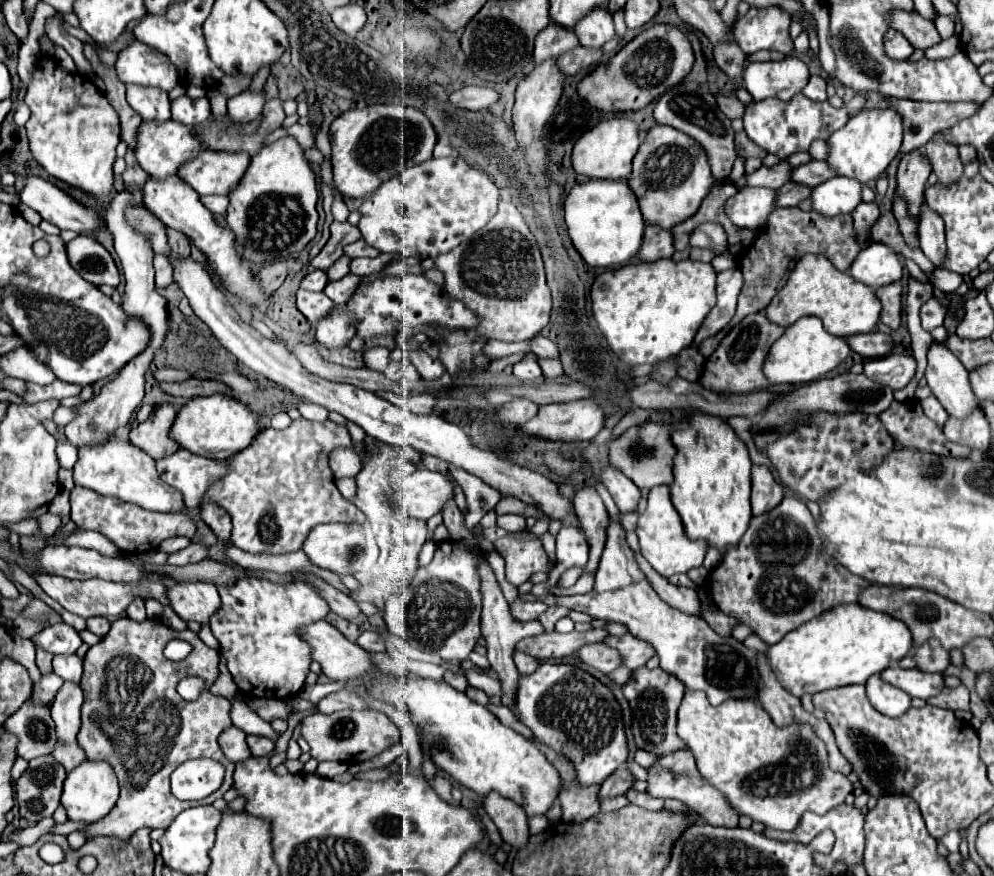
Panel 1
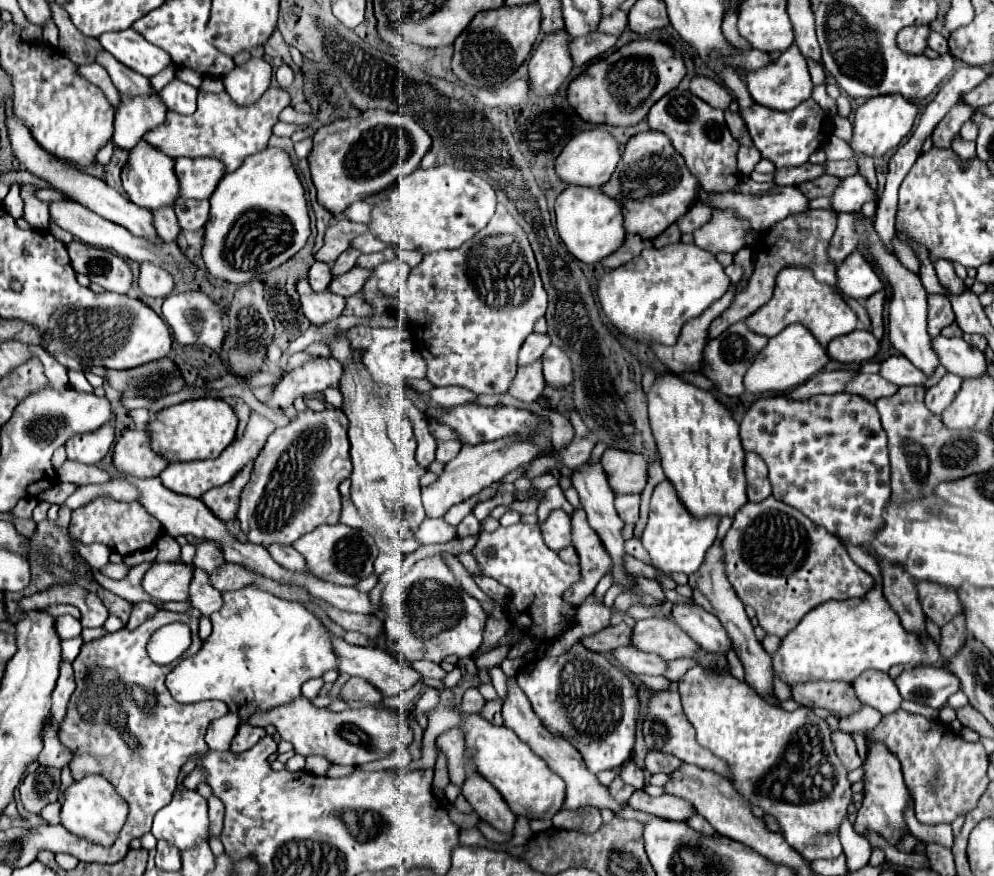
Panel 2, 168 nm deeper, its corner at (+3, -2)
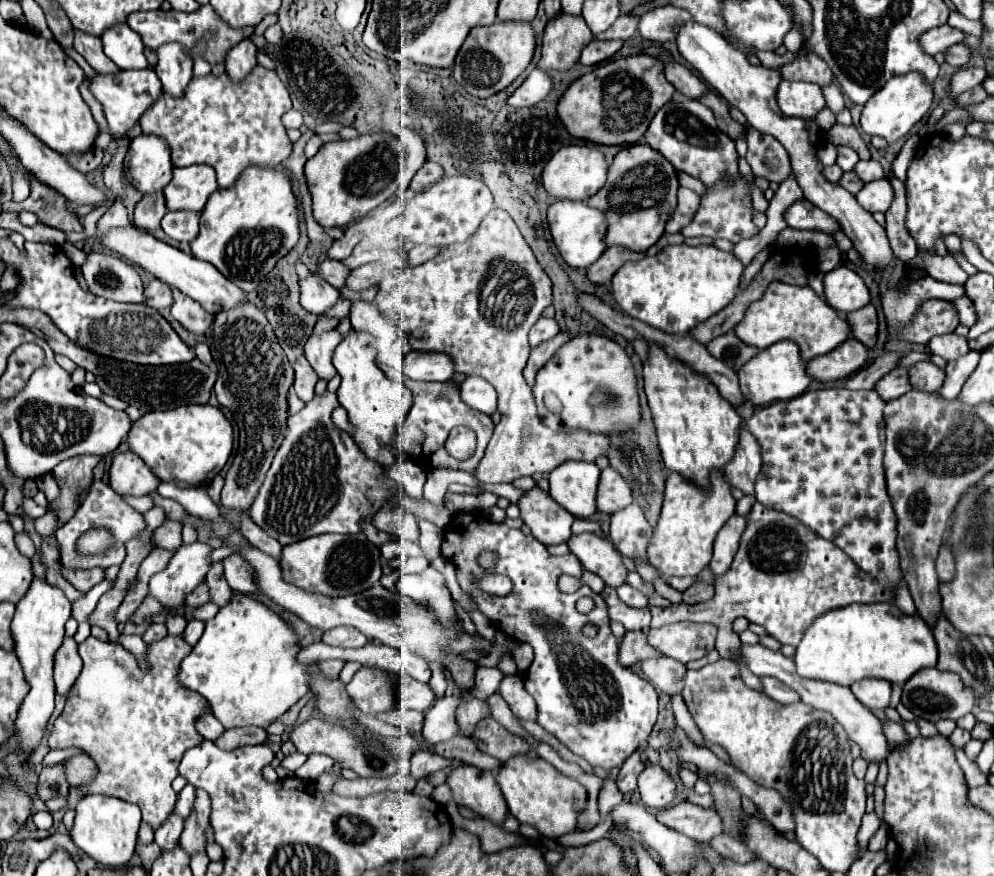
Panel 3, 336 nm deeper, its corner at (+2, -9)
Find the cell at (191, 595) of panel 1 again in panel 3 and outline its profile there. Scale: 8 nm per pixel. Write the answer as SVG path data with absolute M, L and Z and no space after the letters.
M212 563L210 571L206 575L206 583L208 583L208 591L212 595L212 603L216 603L218 607L228 605L228 601L232 597L232 589L228 587L228 583L224 579L222 563Z

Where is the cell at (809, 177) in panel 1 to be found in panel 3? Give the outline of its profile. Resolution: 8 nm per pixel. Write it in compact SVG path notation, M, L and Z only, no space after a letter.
M858 161L856 167L852 169L864 183L868 181L876 181L876 179L882 179L884 173L882 173L882 165L878 161Z

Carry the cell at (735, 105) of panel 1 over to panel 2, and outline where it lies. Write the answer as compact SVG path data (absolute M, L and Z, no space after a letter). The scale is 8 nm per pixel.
M693 76L693 78L691 78L691 84L689 84L689 90L691 90L695 96L699 96L701 100L705 100L707 104L711 104L711 106L715 106L715 108L721 108L721 110L729 108L729 104L731 104L729 92L727 92L719 82L715 82L715 80L711 80L711 78Z

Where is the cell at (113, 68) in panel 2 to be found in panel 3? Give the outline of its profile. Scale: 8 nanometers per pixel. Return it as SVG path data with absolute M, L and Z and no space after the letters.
M82 31L74 33L74 49L90 63L90 67L100 73L100 75L116 75L120 69L116 67L116 63L112 63L112 59L108 59L102 51L102 43L100 37L92 37L86 35Z

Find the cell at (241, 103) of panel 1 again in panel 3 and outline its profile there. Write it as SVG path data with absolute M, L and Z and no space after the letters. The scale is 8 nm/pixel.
M244 39L236 47L232 47L228 53L228 59L226 59L228 77L232 81L246 79L252 73L252 69L258 65L256 53L258 53L258 49L250 39Z

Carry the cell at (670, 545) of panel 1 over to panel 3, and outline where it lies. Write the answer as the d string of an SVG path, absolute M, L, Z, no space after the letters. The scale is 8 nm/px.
M670 473L666 479L660 519L646 549L650 565L654 565L666 577L696 577L712 559L712 543L716 533L734 515L736 501L730 495L726 479L720 473L714 473L712 477L712 493L706 495L702 489L686 483L686 479L676 473Z

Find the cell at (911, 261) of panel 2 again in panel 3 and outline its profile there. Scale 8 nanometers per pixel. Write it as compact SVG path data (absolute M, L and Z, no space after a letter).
M896 177L890 179L892 187L894 187L894 201L890 205L890 209L886 211L886 235L890 239L890 247L896 253L898 259L902 259L904 263L916 257L916 243L910 237L910 233L904 227L904 217L906 217L906 191L904 191L904 183Z

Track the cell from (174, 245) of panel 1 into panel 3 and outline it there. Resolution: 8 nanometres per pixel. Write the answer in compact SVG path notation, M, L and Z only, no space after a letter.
M162 193L144 195L142 201L134 209L134 225L144 231L160 229L160 221L166 213L168 213L168 209L166 209Z

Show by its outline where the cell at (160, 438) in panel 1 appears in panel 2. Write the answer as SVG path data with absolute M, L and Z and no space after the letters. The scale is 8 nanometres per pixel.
M127 430L113 448L113 466L129 476L153 478L165 470L167 460L151 450L145 430Z

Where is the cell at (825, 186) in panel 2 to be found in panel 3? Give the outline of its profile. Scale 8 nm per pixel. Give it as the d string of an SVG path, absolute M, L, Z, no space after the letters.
M844 173L844 175L840 177L838 185L840 185L840 187L844 187L846 191L850 191L852 195L856 195L856 193L862 189L862 185L864 185L864 183L862 183L854 173Z

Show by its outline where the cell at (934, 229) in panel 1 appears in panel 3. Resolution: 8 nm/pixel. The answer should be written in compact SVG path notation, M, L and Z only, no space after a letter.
M958 297L952 301L954 307L956 307L956 313L958 313L958 319L962 325L966 327L972 327L976 323L976 311L974 311L974 305L968 297Z

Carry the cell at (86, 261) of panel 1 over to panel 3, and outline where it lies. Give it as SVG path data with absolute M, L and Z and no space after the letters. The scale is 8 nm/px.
M90 253L80 269L94 295L120 303L142 303L144 285L136 269L124 259L108 253Z

